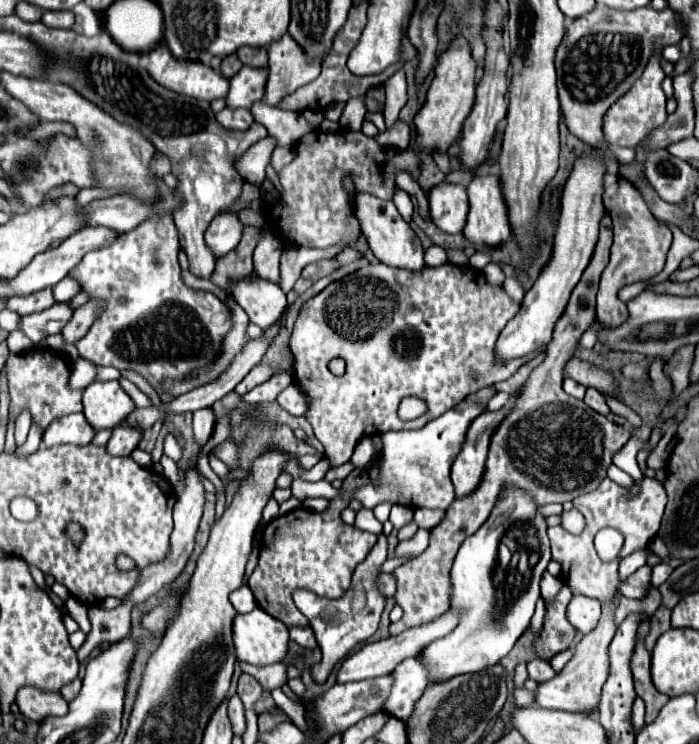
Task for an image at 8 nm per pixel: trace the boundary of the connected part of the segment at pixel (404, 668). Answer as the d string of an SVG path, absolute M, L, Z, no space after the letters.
M410 657L396 665L392 679L392 689L386 703L382 705L382 711L404 721L412 713L414 703L422 697L428 685L428 673L424 673L424 669L420 669L420 663Z

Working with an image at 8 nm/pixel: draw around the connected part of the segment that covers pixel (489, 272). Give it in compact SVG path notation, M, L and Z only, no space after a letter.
M488 263L486 267L484 267L484 275L486 275L486 281L490 283L490 285L502 285L504 283L504 273L502 273L502 269L498 267L498 265L494 265L494 263Z

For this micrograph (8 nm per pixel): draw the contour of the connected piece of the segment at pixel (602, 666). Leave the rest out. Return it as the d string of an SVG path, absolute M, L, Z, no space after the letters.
M612 597L602 607L602 617L598 621L598 627L576 645L576 653L566 663L566 667L556 677L552 677L536 687L534 697L536 697L538 707L572 711L572 713L594 713L598 709L600 689L608 677L608 645L616 633L616 623L614 623L616 607L618 607L616 597Z

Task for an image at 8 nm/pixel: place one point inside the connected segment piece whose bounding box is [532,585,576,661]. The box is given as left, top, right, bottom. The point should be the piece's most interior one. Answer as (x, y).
(557, 634)

